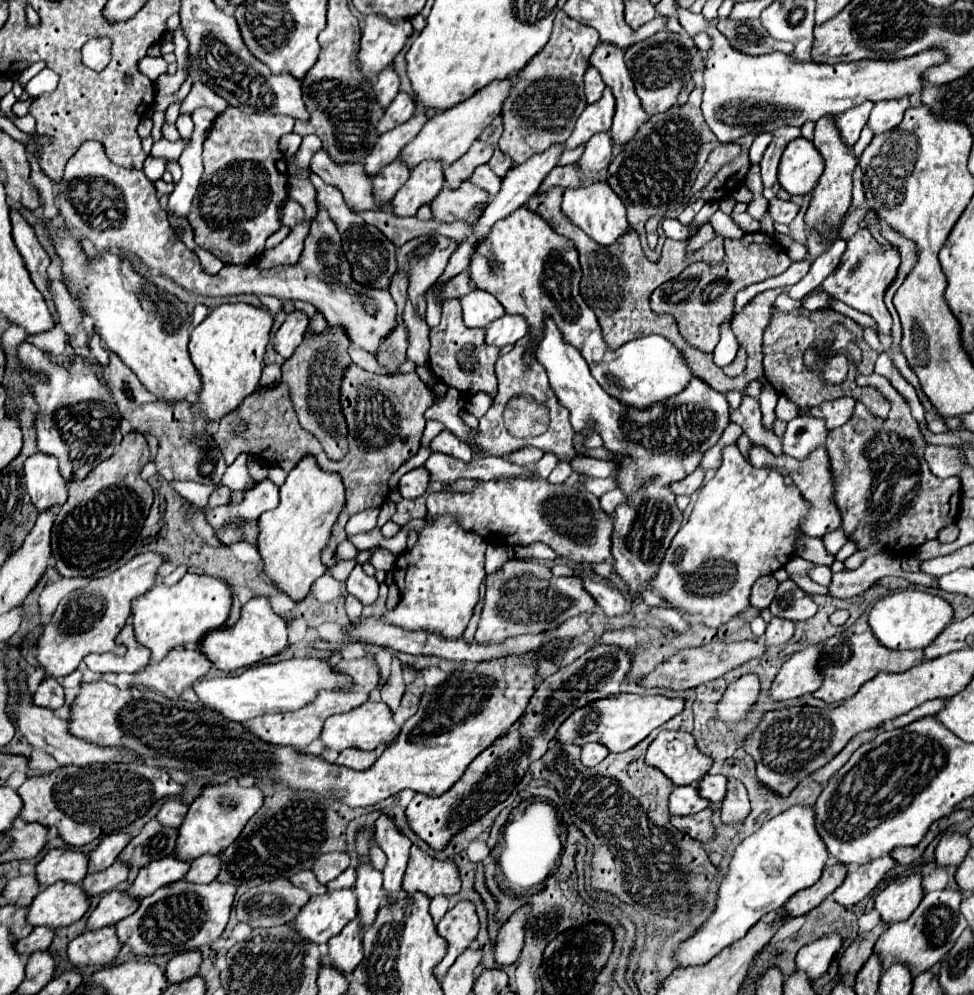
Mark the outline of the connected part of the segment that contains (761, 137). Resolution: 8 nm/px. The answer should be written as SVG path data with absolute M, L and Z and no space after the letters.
M761 133L753 141L749 149L749 157L752 164L759 164L763 154L772 141L773 133Z

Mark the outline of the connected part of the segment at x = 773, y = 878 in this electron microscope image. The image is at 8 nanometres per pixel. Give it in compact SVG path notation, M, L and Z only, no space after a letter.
M795 805L793 809L787 809L785 813L769 819L759 831L749 835L747 839L741 841L741 845L735 849L733 859L729 863L727 875L719 883L717 891L717 901L715 901L715 911L709 915L709 919L683 943L677 945L675 949L675 961L677 967L689 967L689 965L705 965L713 955L717 955L723 947L735 943L737 939L745 937L745 933L767 913L777 911L791 895L795 895L801 889L811 887L819 877L829 859L829 853L825 849L825 843L821 837L817 837L815 831L815 821L813 821L813 807L805 809Z

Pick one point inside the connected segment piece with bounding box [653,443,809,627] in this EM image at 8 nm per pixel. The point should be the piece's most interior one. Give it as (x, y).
(745, 523)

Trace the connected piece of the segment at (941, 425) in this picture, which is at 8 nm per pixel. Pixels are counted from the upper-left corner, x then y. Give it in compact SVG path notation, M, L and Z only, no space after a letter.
M927 413L927 425L929 425L929 431L933 431L933 433L947 433L949 431L947 425L945 425L945 421L939 419L933 413Z

